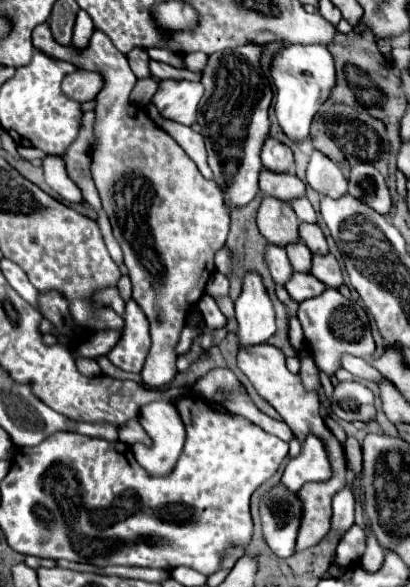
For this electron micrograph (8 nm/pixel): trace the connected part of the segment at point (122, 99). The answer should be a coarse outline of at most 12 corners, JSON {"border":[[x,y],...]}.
{"border":[[95,31],[33,45],[105,79],[93,173],[147,315],[145,387],[215,271],[223,192],[129,101],[137,79]]}

